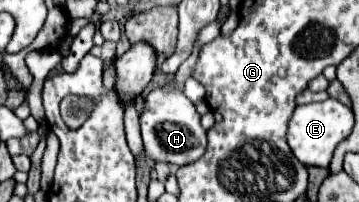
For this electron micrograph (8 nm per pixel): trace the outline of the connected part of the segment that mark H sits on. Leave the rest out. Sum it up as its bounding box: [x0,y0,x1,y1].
[140,17,222,167]

